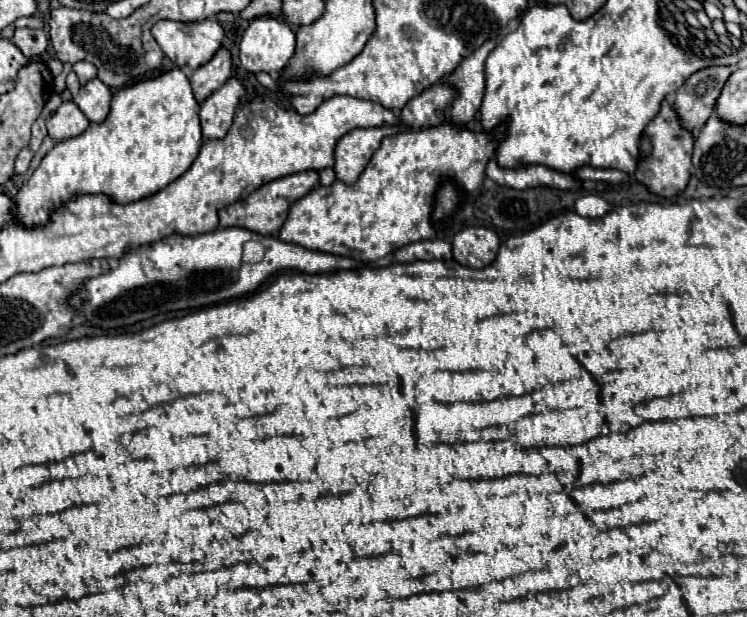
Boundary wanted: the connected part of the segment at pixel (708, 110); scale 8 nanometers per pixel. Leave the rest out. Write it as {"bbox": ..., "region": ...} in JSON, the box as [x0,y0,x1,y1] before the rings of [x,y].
{"bbox":[673,66,731,130],"region":[[[709,66],[691,74],[685,84],[675,92],[673,108],[681,118],[681,124],[693,130],[705,124],[715,110],[721,88],[731,76],[729,66]]]}

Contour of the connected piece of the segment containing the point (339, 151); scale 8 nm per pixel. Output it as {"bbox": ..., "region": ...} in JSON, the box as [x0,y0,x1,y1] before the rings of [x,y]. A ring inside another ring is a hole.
{"bbox":[335,128,395,184],"region":[[[355,128],[347,132],[335,148],[335,176],[345,184],[353,184],[363,168],[369,164],[373,152],[379,148],[381,140],[393,134],[395,128]]]}

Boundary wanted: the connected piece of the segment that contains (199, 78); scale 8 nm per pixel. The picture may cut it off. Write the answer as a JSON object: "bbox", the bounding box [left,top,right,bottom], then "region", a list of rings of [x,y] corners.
{"bbox":[189,48,231,102],"region":[[[221,48],[213,56],[213,60],[209,60],[201,68],[193,70],[193,74],[189,78],[197,102],[203,102],[207,96],[211,96],[211,92],[221,88],[229,80],[229,76],[231,76],[231,56],[229,56],[227,48]]]}

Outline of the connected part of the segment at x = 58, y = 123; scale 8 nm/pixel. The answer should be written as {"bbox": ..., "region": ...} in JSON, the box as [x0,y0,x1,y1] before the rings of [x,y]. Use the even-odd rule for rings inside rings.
{"bbox":[47,102,89,142],"region":[[[63,102],[57,108],[57,112],[47,120],[47,132],[55,142],[75,138],[81,132],[85,132],[87,126],[89,126],[89,120],[77,108],[75,102]]]}

